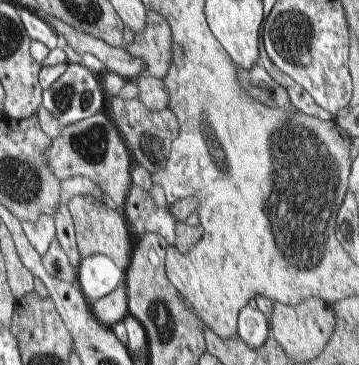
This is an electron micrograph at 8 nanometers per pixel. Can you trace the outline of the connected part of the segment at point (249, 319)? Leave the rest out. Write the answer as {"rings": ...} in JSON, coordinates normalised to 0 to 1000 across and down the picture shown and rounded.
{"rings":[[[696,838],[674,844],[660,871],[663,915],[699,956],[719,953],[755,915],[752,879],[724,849]]]}

